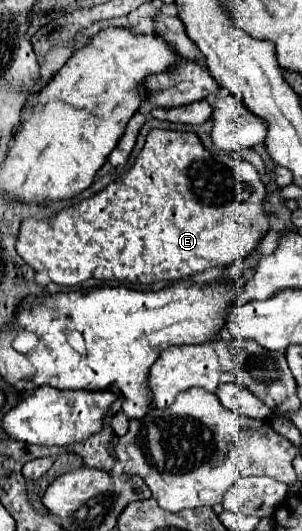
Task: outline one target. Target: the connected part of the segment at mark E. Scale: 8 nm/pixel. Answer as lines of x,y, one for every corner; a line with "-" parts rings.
150,130
134,166
120,180
108,184
92,198
60,210
50,222
24,220
16,252
34,272
46,270
50,280
60,286
74,286
88,278
130,284
182,280
206,268
234,264
252,254
270,228
272,214
264,204
266,188
248,160
208,152
194,132

